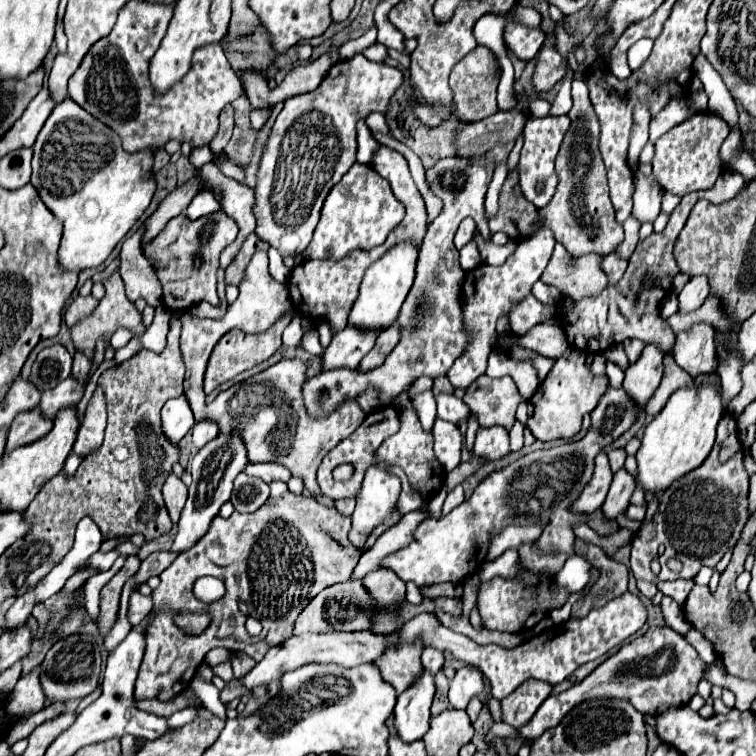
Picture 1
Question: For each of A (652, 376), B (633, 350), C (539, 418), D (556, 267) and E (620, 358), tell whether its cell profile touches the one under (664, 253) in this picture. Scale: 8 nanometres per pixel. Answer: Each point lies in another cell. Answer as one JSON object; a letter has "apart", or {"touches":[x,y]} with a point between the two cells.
{"A":{"touches":[656,345]},"B":{"touches":[636,338]},"C":{"touches":[579,349]},"D":{"touches":[592,297]},"E":{"touches":[611,346]}}

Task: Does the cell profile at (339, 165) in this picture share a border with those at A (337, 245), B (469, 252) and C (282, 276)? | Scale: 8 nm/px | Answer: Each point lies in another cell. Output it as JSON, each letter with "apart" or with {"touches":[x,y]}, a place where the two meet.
{"A":{"touches":[322,205]},"B":"apart","C":{"touches":[277,251]}}

